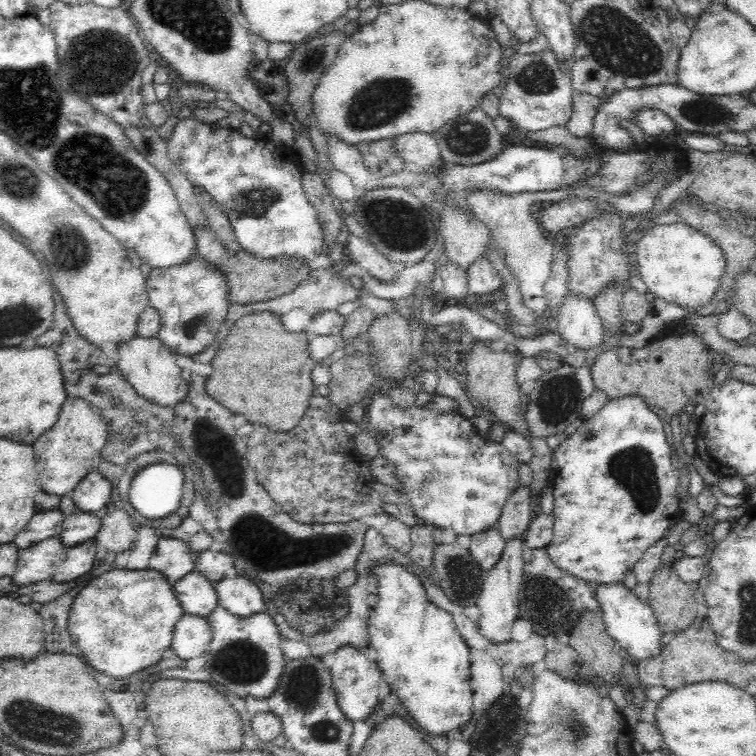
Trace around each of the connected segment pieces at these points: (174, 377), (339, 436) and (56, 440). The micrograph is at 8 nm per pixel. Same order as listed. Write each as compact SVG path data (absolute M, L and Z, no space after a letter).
M138 335L133 337L132 340L114 347L116 368L122 377L136 389L136 392L146 400L155 405L173 407L188 392L183 372L175 365L175 354L164 347L162 342L155 337L144 338Z
M314 394L308 401L308 408L306 408L300 422L297 422L297 425L293 426L290 430L274 432L265 426L258 426L258 428L254 429L249 438L247 438L246 459L250 464L250 467L254 469L257 481L267 490L267 493L272 497L272 500L274 500L274 502L276 502L284 512L290 514L292 520L304 523L305 525L330 523L348 524L348 522L356 521L359 518L362 518L362 516L374 517L385 514L385 503L382 501L378 493L374 491L374 488L372 488L372 484L377 482L377 480L374 478L374 475L372 475L371 460L358 451L354 438L346 434L346 428L344 428L345 420L347 420L346 415L340 412L340 409L338 409L330 399Z
M67 397L54 428L40 436L40 440L34 444L40 488L56 496L72 492L78 486L78 482L90 472L94 456L101 453L107 436L107 422L87 400Z

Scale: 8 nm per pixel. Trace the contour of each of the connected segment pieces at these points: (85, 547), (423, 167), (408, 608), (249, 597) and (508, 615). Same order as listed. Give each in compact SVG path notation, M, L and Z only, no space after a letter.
M86 540L82 544L69 547L66 558L55 568L52 579L58 584L72 582L90 572L96 562L96 542Z
M411 133L394 140L404 164L415 170L424 172L442 159L439 146L431 135Z
M374 563L369 573L375 580L375 603L366 621L369 645L376 650L375 661L391 692L402 701L410 716L430 734L444 734L456 726L462 726L470 718L472 706L470 659L467 644L458 632L453 616L428 599L422 580L404 569L402 563Z
M228 576L214 582L217 604L237 617L249 617L263 611L260 591L250 580Z
M522 537L507 540L501 557L483 575L483 589L477 600L480 608L477 625L480 633L494 643L510 639L512 624L519 618L519 590L523 579L524 546Z

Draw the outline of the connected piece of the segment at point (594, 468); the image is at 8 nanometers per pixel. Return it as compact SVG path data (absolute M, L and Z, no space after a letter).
M629 395L608 401L598 414L594 414L592 418L583 421L576 432L560 443L559 447L553 449L551 468L556 470L556 479L553 484L555 501L552 512L554 515L554 532L552 542L545 546L545 549L550 560L560 570L588 583L623 582L625 574L633 569L633 566L646 550L657 540L662 539L664 532L680 520L681 512L678 509L678 502L681 498L676 494L678 476L676 476L674 466L672 466L672 451L664 433L664 419L651 409L651 406L644 401L642 396Z

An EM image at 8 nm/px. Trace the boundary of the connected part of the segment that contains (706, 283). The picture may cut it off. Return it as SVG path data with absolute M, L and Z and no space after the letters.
M683 220L646 229L635 245L635 262L649 296L688 307L688 312L711 299L725 267L720 247Z

